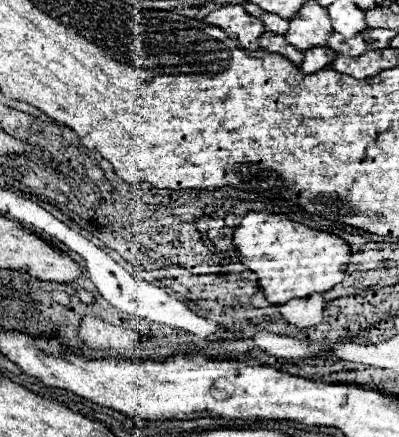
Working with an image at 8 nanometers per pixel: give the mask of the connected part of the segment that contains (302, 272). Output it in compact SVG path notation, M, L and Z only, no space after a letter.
M248 212L234 232L234 246L240 252L240 262L258 274L258 286L270 304L286 304L292 298L332 290L342 282L350 260L350 246L342 238L312 230L284 214Z

